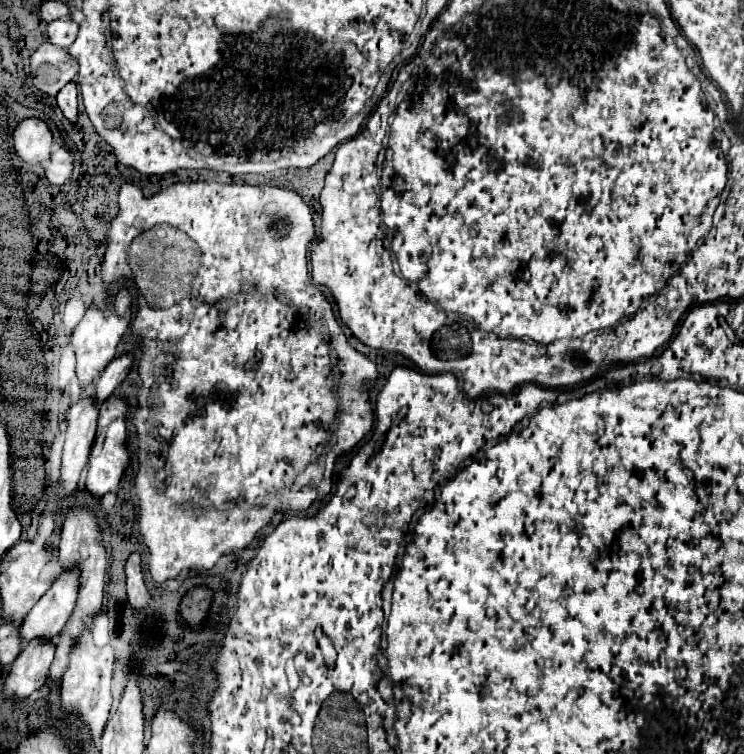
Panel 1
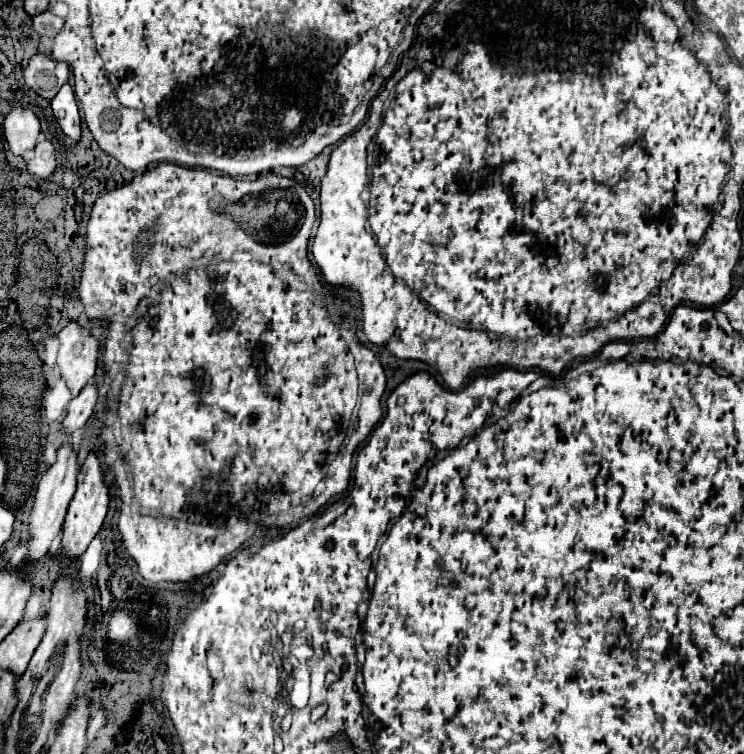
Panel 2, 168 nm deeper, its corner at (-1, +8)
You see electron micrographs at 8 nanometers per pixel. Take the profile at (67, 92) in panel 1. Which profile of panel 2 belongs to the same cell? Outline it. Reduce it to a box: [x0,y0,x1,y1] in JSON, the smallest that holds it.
[51,84,81,140]

